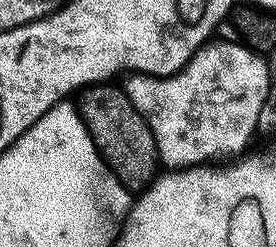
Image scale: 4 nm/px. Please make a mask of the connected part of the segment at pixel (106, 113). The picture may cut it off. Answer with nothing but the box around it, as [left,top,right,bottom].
[80,84,162,191]

